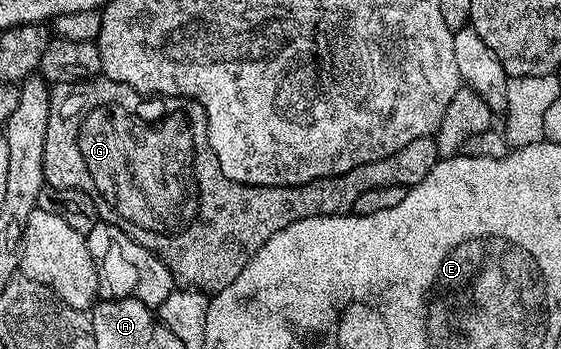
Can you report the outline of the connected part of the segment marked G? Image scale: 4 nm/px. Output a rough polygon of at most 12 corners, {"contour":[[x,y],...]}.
{"contour":[[50,90],[44,175],[224,291],[284,227],[420,183],[433,136],[303,185],[220,171],[204,107]]}

